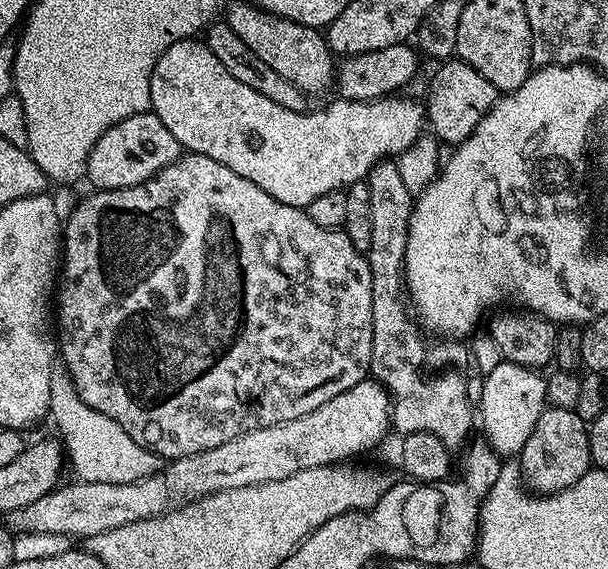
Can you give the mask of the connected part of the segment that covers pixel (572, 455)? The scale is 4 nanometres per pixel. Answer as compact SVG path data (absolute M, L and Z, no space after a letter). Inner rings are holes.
M547 406L540 421L530 429L526 444L520 452L520 475L525 486L539 495L555 495L565 487L576 485L586 471L591 470L588 449L587 420L578 416L575 410Z

